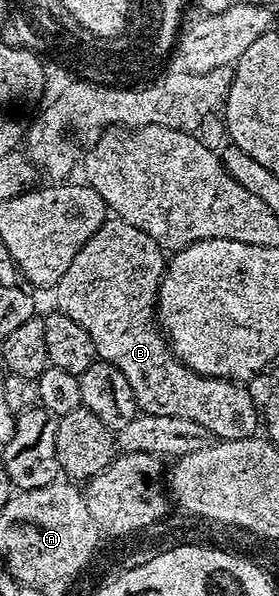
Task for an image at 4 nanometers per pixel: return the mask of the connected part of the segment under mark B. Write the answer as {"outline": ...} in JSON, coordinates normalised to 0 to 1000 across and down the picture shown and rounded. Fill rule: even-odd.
{"outline":[[[387,367],[373,371],[366,381],[319,399],[305,408],[305,414],[290,414],[290,421],[276,421],[276,435],[262,435],[262,441],[247,441],[247,455],[233,455],[233,461],[219,461],[219,468],[190,480],[197,505],[211,510],[201,512],[208,523],[247,529],[247,535],[262,535],[272,542],[290,542],[290,549],[305,549],[305,555],[319,555],[319,569],[333,569],[344,601],[376,609],[405,609],[405,616],[419,616],[419,622],[434,622],[434,629],[448,629],[448,638],[462,641],[462,649],[477,649],[477,669],[491,676],[498,693],[530,693],[534,696],[620,696],[649,703],[703,706],[706,710],[720,710],[720,716],[735,716],[753,723],[760,735],[789,740],[864,738],[882,733],[918,732],[925,720],[914,718],[932,718],[935,693],[921,685],[921,674],[903,666],[903,654],[889,651],[882,644],[849,639],[778,636],[774,633],[728,633],[706,622],[692,622],[677,617],[674,612],[656,611],[656,607],[613,591],[613,581],[599,577],[599,569],[584,564],[563,537],[570,477],[584,473],[588,456],[591,419],[584,419],[530,391],[444,371]]]}

